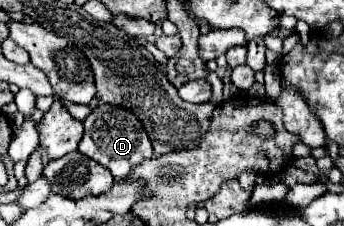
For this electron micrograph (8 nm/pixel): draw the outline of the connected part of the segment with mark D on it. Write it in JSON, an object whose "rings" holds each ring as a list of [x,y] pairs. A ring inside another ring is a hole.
{"rings":[[[99,103],[83,121],[85,133],[79,143],[79,151],[89,159],[101,163],[111,171],[115,179],[125,179],[133,167],[153,157],[153,145],[141,125],[141,121],[125,107]]]}

